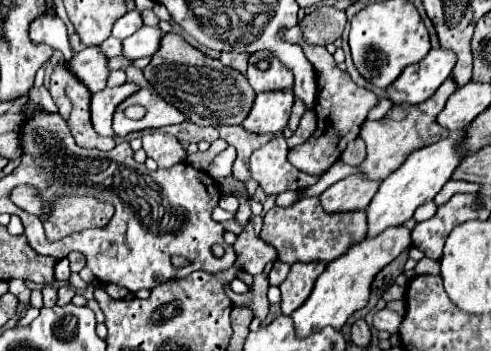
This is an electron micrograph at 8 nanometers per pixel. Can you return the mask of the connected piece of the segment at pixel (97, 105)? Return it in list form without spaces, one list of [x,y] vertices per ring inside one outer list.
[[[123,83],[119,87],[105,87],[103,91],[95,93],[91,97],[91,121],[93,127],[99,135],[105,137],[113,137],[113,129],[111,129],[111,119],[115,109],[119,107],[121,101],[125,101],[129,95],[133,95],[135,91],[139,91],[141,87],[137,83]]]

